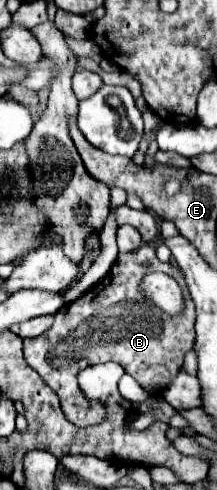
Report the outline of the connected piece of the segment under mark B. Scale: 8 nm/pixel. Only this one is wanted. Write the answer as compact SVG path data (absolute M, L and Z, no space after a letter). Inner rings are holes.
M142 245L140 249L118 257L108 277L100 279L80 299L64 305L56 313L54 327L48 333L24 339L24 359L60 397L66 419L76 427L90 427L106 419L106 409L100 401L86 401L76 375L88 365L114 361L120 363L142 389L152 395L162 395L162 389L166 389L168 381L176 377L184 363L184 355L194 345L194 321L194 303L180 269L172 263L162 263L152 245ZM152 271L162 271L174 277L182 287L184 309L178 317L164 313L140 293L140 281Z

